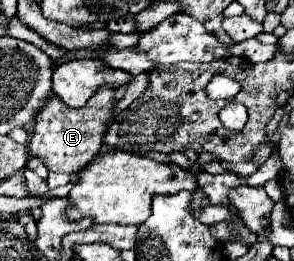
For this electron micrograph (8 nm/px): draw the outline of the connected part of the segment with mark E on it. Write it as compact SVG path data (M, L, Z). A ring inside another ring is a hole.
M107 86L99 88L95 96L87 102L87 106L79 110L63 106L63 102L59 102L59 98L55 98L53 94L35 116L35 128L27 142L31 158L39 158L53 172L79 172L83 166L87 166L87 162L91 162L91 158L95 158L95 154L99 154L99 148L103 144L103 132L107 130L113 116L113 106L113 90Z

